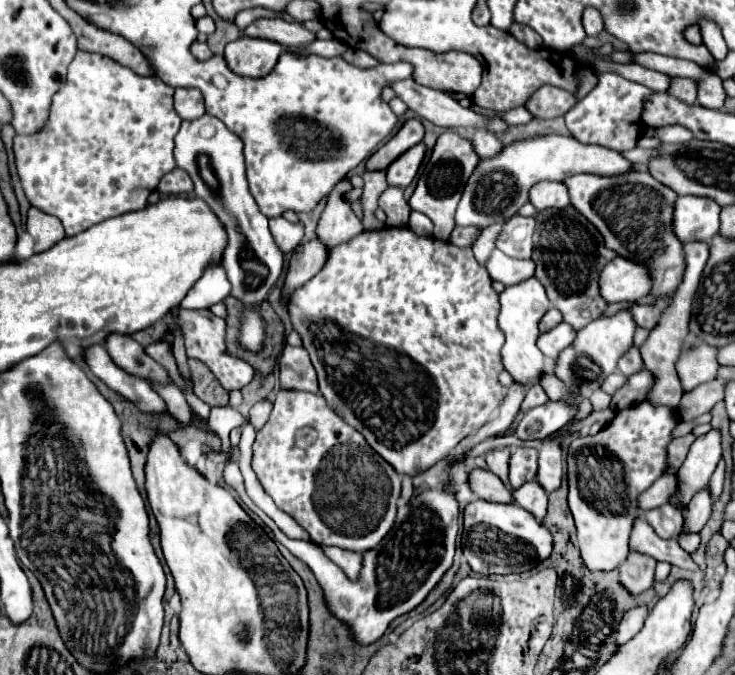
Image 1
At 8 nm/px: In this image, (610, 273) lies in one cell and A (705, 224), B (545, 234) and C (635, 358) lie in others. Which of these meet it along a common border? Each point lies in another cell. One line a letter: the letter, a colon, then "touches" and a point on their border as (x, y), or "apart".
A: apart
B: touches (599, 280)
C: apart

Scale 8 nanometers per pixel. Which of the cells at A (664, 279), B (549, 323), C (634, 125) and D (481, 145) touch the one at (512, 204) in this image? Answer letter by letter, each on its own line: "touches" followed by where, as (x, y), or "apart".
A: touches (598, 175)
B: apart
C: touches (594, 143)
D: touches (494, 157)

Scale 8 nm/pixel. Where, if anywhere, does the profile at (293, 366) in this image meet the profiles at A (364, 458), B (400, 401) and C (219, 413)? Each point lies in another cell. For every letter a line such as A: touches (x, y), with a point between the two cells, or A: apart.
A: touches (299, 390)
B: touches (313, 365)
C: apart

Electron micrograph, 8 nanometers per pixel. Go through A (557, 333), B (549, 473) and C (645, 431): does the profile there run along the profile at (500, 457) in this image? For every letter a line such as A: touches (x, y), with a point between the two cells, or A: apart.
A: apart
B: apart
C: apart

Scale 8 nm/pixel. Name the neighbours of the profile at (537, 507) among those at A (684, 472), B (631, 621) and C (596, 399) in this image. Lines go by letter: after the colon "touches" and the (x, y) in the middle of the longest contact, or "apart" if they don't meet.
A: apart
B: apart
C: apart

